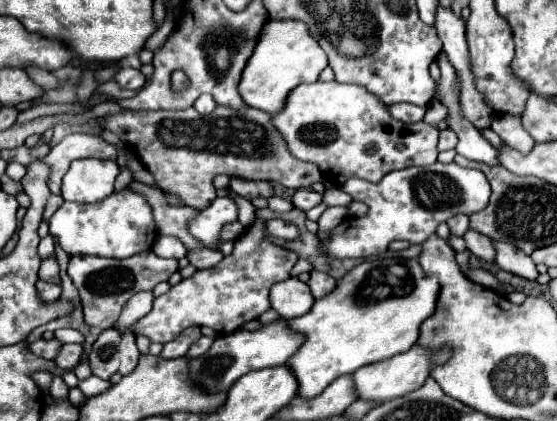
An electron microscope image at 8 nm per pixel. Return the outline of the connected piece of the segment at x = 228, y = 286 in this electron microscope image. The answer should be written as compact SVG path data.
M257 217L255 223L235 241L235 249L229 257L223 257L221 263L211 269L195 271L193 277L173 285L165 295L153 301L153 309L137 323L153 325L153 341L159 343L175 339L183 329L193 325L205 325L217 333L233 333L269 309L271 285L287 279L295 261L295 251L279 247L267 239L265 221Z

